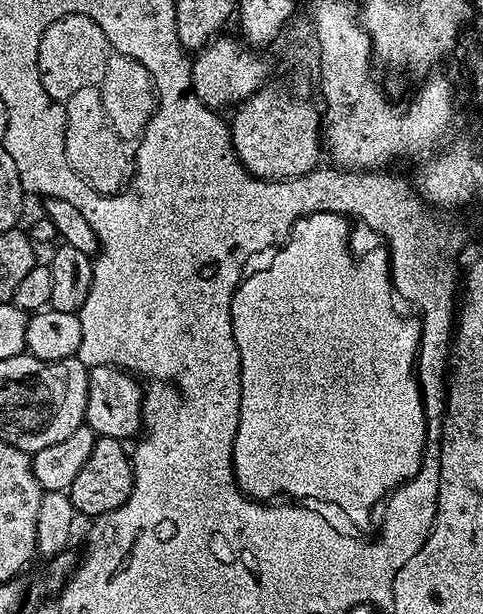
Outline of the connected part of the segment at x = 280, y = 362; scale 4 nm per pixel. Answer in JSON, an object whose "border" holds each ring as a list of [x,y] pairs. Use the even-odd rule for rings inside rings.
{"border":[[[307,213],[304,217],[300,217],[289,230],[284,244],[272,254],[274,257],[270,259],[269,266],[259,270],[258,273],[251,274],[250,272],[233,292],[231,323],[233,324],[233,338],[239,347],[239,359],[241,360],[241,410],[239,411],[239,427],[235,431],[235,443],[233,444],[233,474],[236,475],[237,485],[240,486],[246,497],[269,503],[280,498],[277,497],[280,493],[286,493],[289,496],[286,498],[289,499],[308,499],[310,502],[330,501],[331,504],[338,505],[355,524],[365,525],[373,513],[373,508],[375,508],[375,513],[378,506],[393,490],[398,489],[407,481],[412,481],[413,476],[419,471],[427,448],[425,405],[421,402],[421,393],[417,390],[416,379],[413,378],[413,365],[415,369],[415,362],[419,357],[419,329],[416,324],[408,325],[401,318],[401,313],[397,310],[398,302],[395,300],[394,284],[391,277],[383,277],[383,265],[369,267],[367,269],[369,275],[363,277],[363,281],[369,281],[371,293],[365,305],[359,305],[361,307],[359,315],[353,315],[347,319],[341,319],[341,313],[335,315],[335,311],[327,315],[325,303],[321,305],[323,297],[319,299],[321,311],[317,313],[315,309],[315,289],[311,289],[309,273],[307,273],[309,257],[313,261],[319,259],[319,239],[323,239],[325,249],[333,249],[333,247],[343,249],[343,243],[351,243],[349,225],[345,221],[348,220],[339,213],[333,217],[316,217],[314,213]]]}

